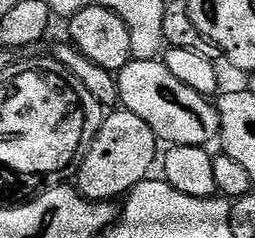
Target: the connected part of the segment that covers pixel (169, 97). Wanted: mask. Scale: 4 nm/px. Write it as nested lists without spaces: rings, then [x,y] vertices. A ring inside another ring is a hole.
[[[159,58],[133,59],[116,75],[123,110],[142,117],[161,144],[174,147],[208,147],[217,142],[220,118],[215,106],[189,85],[184,85]]]

